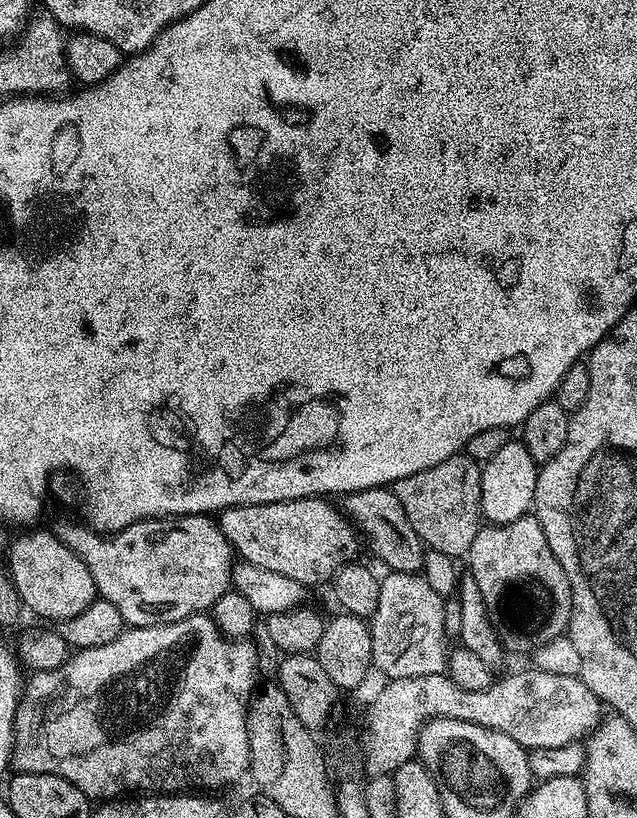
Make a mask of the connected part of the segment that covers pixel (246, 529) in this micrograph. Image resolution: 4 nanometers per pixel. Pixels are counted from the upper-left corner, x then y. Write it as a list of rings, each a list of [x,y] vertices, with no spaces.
[[[305,496],[302,500],[247,504],[219,513],[218,523],[243,563],[286,574],[294,582],[311,586],[331,581],[338,569],[357,559],[360,544],[362,548],[355,523],[337,505],[336,509],[328,503],[332,502]]]

